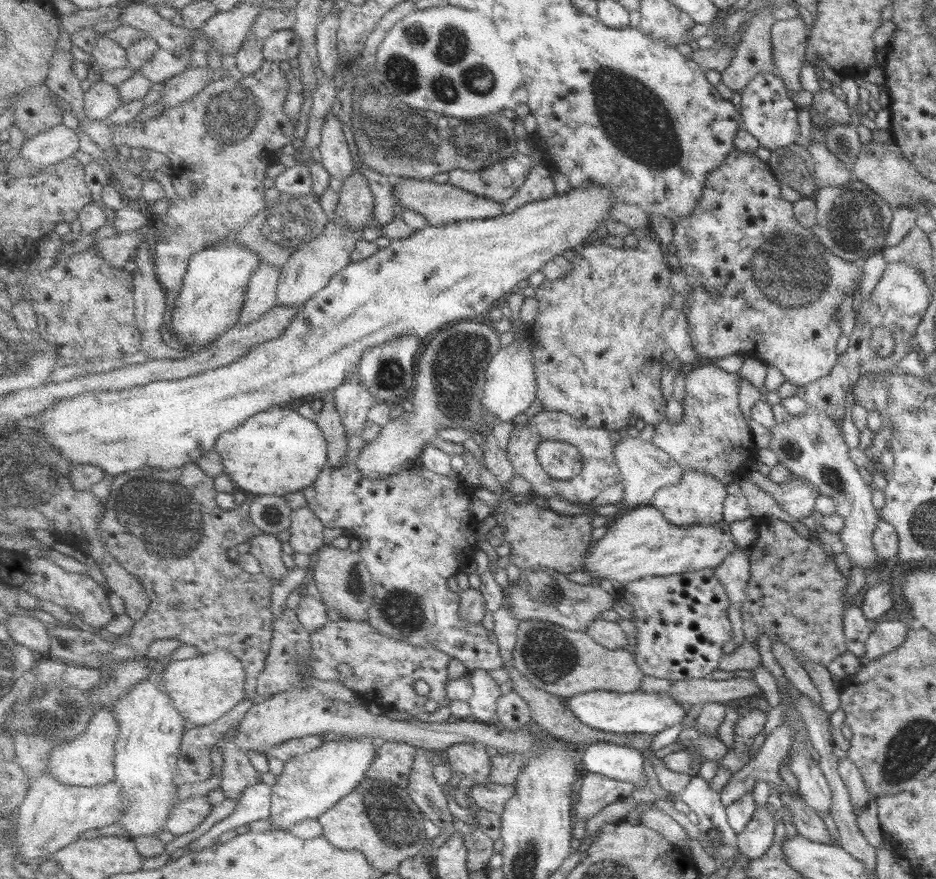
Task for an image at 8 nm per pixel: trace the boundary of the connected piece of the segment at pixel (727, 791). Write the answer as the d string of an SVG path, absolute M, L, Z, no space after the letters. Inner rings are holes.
M787 722L778 726L765 738L759 751L738 771L732 774L727 785L719 792L724 808L732 805L743 794L752 793L756 782L780 784L779 766L787 756L793 728Z

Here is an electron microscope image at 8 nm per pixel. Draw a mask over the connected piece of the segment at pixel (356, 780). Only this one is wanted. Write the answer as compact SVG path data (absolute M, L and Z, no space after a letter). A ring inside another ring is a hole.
M345 735L341 740L326 741L320 748L284 763L284 771L273 786L272 817L270 818L273 821L272 830L274 826L279 826L282 830L291 831L295 824L306 819L319 819L332 808L337 807L342 799L352 794L357 786L365 781L368 771L377 760L377 752L382 742L380 737Z

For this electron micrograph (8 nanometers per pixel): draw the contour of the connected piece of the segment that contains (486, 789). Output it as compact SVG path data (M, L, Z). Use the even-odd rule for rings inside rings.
M486 783L483 785L475 784L469 790L469 797L478 807L503 816L506 813L509 800L514 798L516 793L515 784Z

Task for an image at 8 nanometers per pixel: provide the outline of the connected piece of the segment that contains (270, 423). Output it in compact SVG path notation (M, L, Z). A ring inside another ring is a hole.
M278 405L259 412L233 431L225 432L217 442L226 470L240 489L254 493L286 496L311 487L329 466L329 440L317 423L302 416L296 406Z

